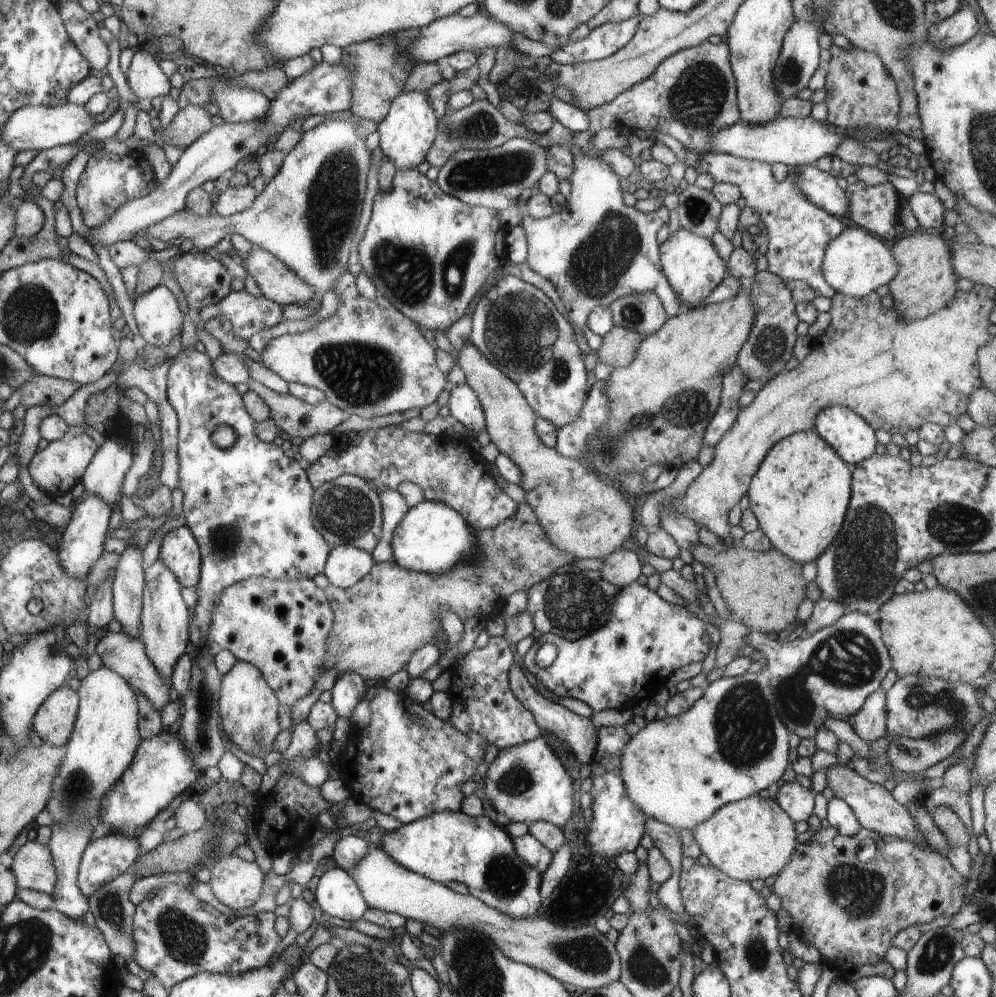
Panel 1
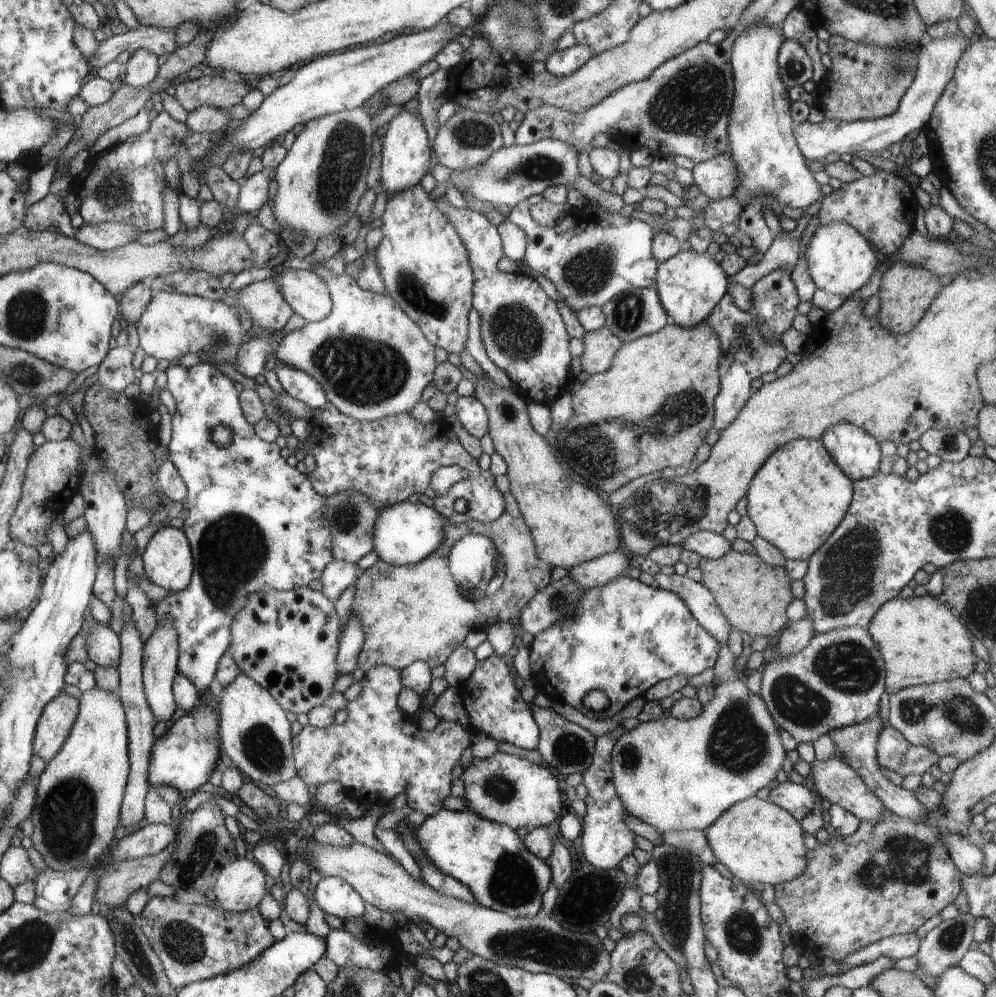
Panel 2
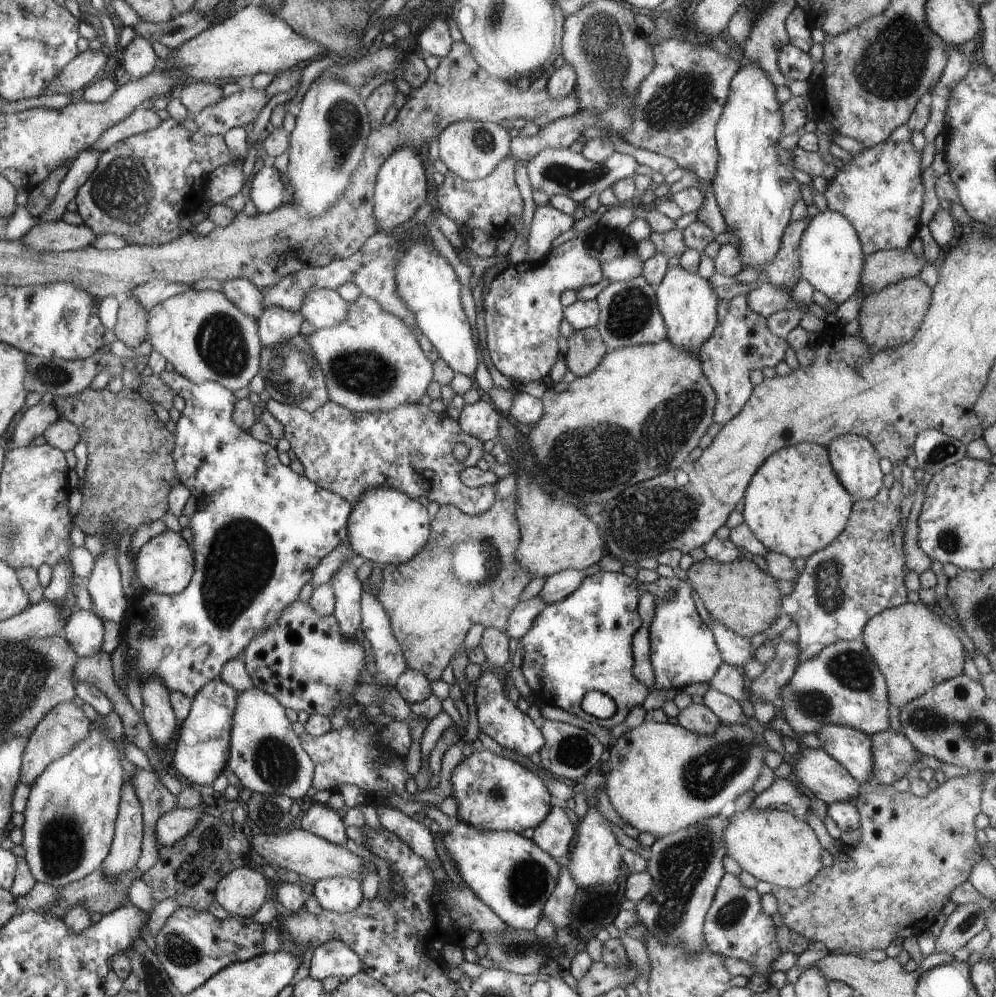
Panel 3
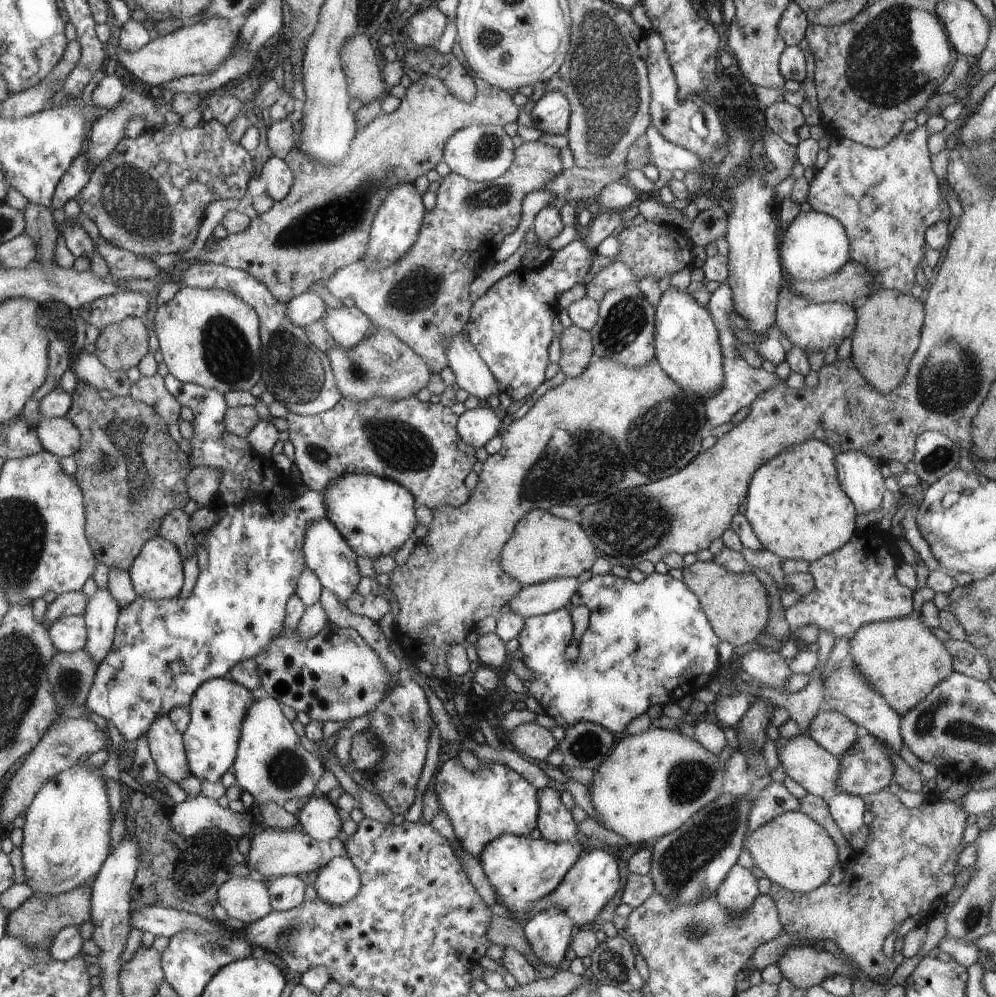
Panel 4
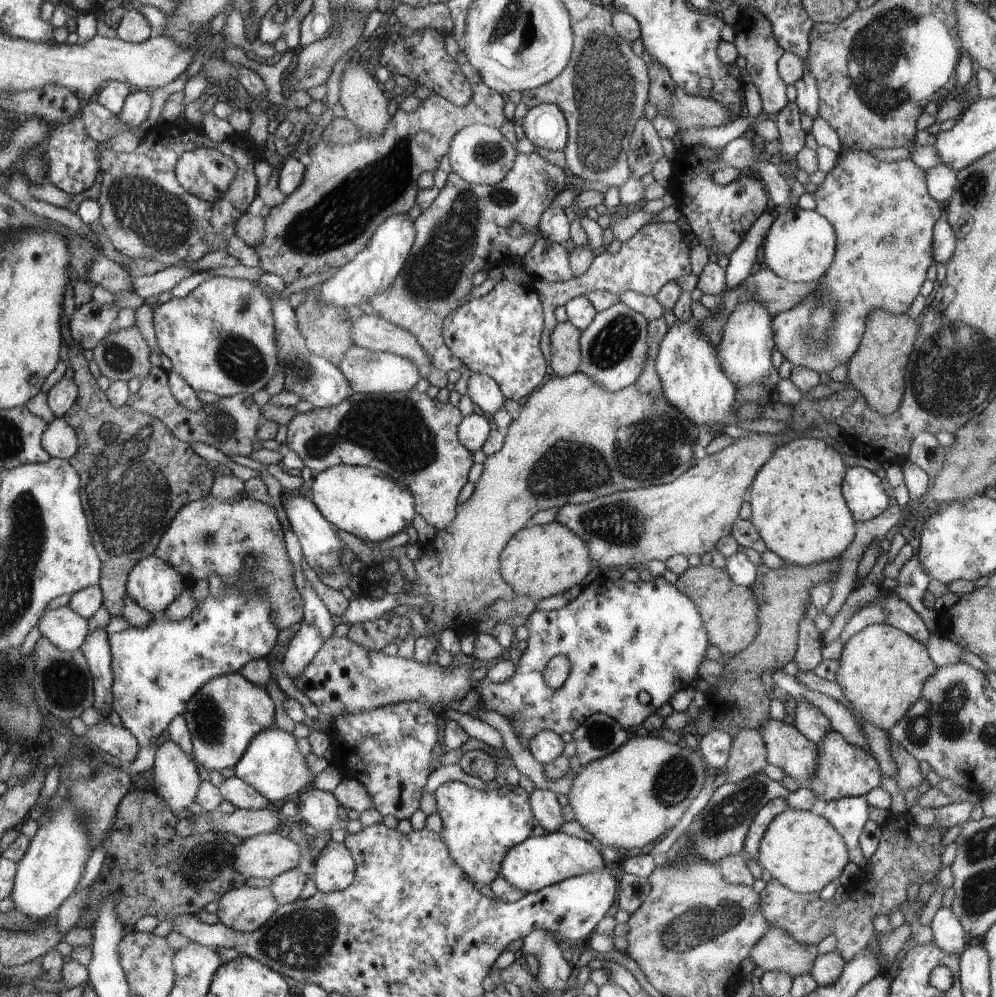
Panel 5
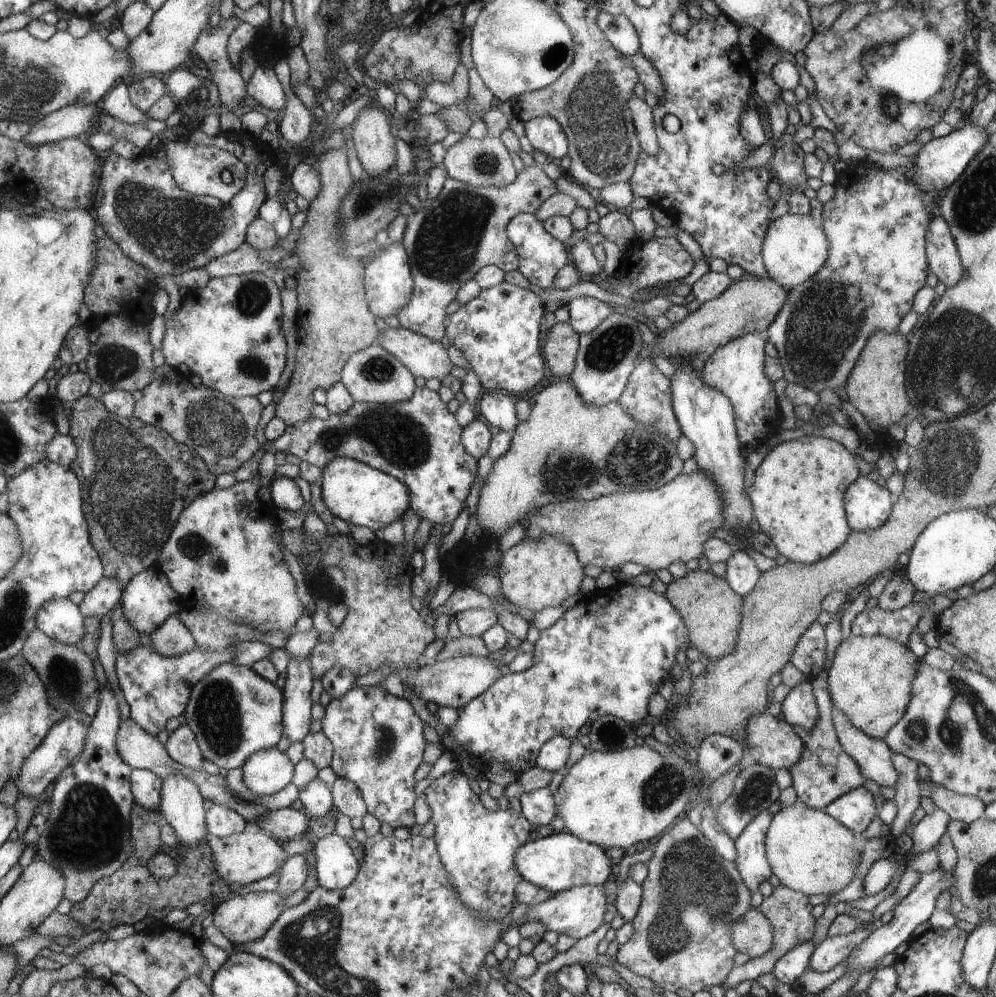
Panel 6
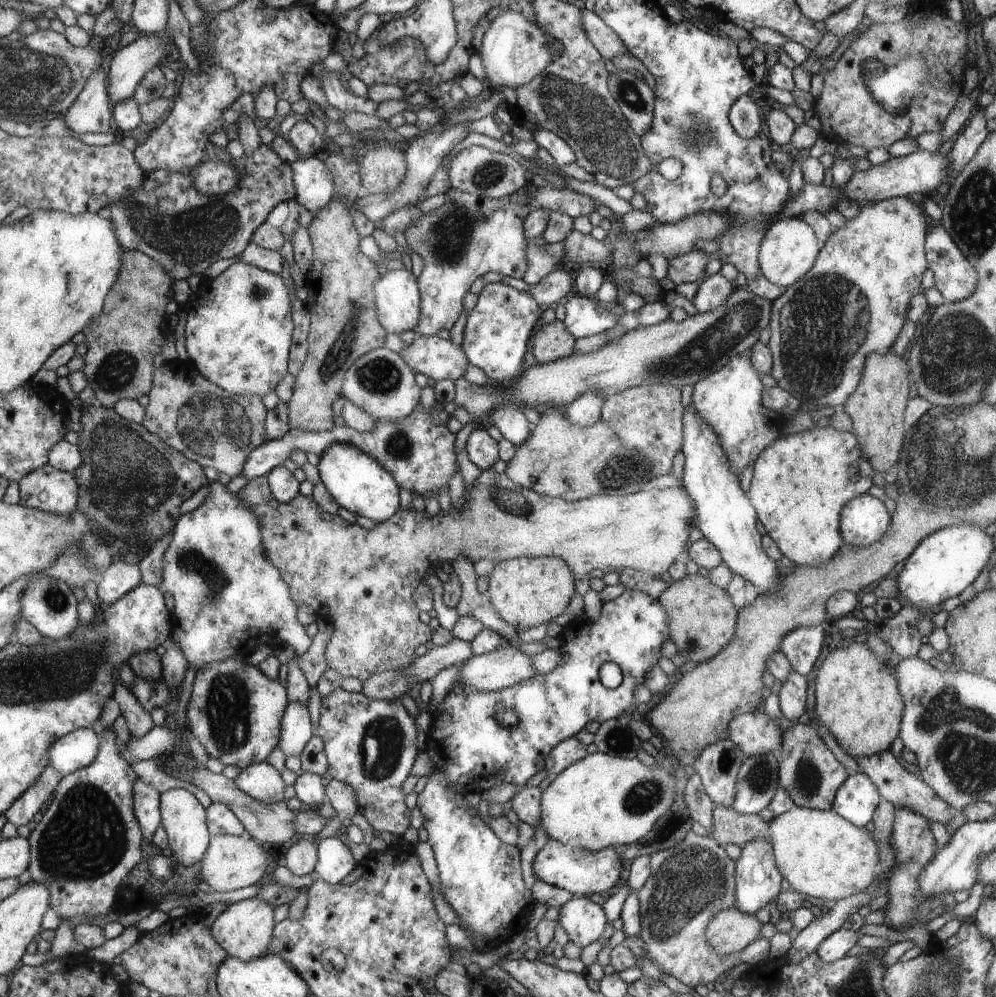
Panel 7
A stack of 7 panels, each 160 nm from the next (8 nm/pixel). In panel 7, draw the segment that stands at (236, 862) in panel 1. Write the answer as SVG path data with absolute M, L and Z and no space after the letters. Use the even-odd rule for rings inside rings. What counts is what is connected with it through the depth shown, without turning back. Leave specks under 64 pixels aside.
M258 897L241 900L229 904L227 909L216 917L210 932L213 933L214 940L227 952L228 957L248 962L269 952L273 928L276 926L274 911L274 906Z

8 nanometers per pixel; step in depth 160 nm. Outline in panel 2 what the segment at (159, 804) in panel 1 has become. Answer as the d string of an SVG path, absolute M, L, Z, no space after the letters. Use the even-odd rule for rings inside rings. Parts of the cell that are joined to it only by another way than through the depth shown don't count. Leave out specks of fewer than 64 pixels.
M214 688L211 694L203 694L199 698L197 705L176 720L170 730L162 738L156 739L150 755L150 782L151 787L174 787L181 794L191 794L192 790L198 790L198 786L206 784L210 774L214 772L214 766L217 766L218 759L221 758L221 735L220 735L220 716L219 716L219 697L218 691Z

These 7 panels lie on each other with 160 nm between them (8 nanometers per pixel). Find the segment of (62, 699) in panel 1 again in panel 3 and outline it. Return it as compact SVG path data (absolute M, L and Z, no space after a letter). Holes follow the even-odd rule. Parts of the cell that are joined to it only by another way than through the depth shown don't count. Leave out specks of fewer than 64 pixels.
M72 702L55 706L34 729L31 734L23 757L21 781L26 786L32 783L46 770L46 767L55 760L66 756L78 743L81 743L94 730L90 720L82 710Z

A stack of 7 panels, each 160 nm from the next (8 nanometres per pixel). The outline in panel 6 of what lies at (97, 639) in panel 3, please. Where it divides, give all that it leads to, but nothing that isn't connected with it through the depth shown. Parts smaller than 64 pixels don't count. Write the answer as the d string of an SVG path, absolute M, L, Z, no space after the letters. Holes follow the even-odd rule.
M58 597L41 604L36 628L65 645L77 645L86 636L86 616L69 597Z

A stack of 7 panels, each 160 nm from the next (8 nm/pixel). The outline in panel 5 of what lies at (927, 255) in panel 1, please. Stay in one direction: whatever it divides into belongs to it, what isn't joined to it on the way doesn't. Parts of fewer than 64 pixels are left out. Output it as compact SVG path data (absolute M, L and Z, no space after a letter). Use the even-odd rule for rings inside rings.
M872 309L866 319L864 338L856 354L846 363L846 382L856 386L856 390L864 394L866 404L882 416L887 417L896 412L904 397L906 372L915 350L919 328L907 313L893 315L882 309Z

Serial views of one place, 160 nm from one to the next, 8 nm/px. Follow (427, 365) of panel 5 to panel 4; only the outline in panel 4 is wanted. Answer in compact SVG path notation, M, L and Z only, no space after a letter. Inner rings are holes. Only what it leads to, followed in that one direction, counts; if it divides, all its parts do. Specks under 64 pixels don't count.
M344 306L339 310L328 308L322 319L337 344L347 349L357 347L375 326L370 317L356 306Z

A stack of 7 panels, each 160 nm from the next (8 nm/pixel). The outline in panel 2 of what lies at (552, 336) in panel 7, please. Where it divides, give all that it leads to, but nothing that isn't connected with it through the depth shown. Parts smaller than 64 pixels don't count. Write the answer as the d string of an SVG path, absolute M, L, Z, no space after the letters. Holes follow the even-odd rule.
M606 325L598 330L585 332L581 339L584 343L584 351L580 357L581 367L590 375L612 367L618 350L625 344Z

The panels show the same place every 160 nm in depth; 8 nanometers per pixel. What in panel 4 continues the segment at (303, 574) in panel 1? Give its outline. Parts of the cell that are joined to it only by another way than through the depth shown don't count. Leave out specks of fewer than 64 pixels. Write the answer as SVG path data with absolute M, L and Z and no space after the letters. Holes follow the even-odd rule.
M170 374L165 377L165 384L179 404L188 406L193 412L191 464L195 467L214 466L224 472L211 504L220 513L220 520L205 530L205 544L202 546L207 550L209 566L208 570L199 573L194 590L188 598L152 600L137 597L130 606L120 611L112 648L97 668L85 706L110 720L126 741L145 736L153 722L158 717L167 716L173 708L188 707L202 683L228 677L234 666L260 655L270 646L271 640L281 635L285 629L288 599L295 594L298 577L306 567L303 550L305 532L309 531L312 523L317 523L320 519L329 521L324 494L311 490L310 494L288 500L272 458L258 455L254 450L251 453L230 450L222 444L220 435L226 431L224 420L229 410L224 394L194 383L183 383ZM172 662L183 662L187 671L174 674L168 668Z

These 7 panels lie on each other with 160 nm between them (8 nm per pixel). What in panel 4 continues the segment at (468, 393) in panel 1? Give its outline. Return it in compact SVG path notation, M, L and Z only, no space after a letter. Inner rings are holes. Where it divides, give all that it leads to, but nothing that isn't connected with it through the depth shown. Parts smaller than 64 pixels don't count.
M479 404L474 409L466 409L458 419L458 436L474 448L485 446L490 439L500 434L500 420L496 414Z

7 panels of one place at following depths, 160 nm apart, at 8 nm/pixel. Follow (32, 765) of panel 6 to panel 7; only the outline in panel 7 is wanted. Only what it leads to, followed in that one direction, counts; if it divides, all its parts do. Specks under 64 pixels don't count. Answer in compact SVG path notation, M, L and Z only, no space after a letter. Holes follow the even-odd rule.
M78 729L63 736L49 750L48 766L63 775L83 769L94 762L99 738L93 729Z

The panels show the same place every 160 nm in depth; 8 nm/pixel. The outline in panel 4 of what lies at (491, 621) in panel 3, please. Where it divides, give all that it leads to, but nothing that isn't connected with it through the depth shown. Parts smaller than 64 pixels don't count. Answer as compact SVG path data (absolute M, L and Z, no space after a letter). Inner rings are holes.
M593 358L588 367L581 372L580 375L568 378L566 377L562 384L550 388L544 395L536 400L534 405L522 416L522 418L512 421L506 427L506 432L502 433L503 445L502 448L493 455L488 455L487 459L483 462L483 468L478 474L479 482L476 488L472 489L472 496L468 502L461 504L459 507L450 508L448 505L436 507L433 511L433 523L428 533L422 540L416 542L414 551L408 556L408 560L402 566L396 565L394 570L390 573L391 581L386 588L386 593L392 595L395 599L395 620L394 620L394 641L401 643L403 646L410 643L412 648L405 647L404 651L409 656L409 650L414 652L414 656L422 656L434 662L434 672L432 678L438 685L447 686L446 683L442 684L441 678L451 676L446 662L448 648L451 644L464 642L468 630L486 616L496 617L500 612L500 608L504 604L508 604L524 587L521 582L514 580L508 576L501 568L501 552L504 546L509 542L516 530L517 524L520 520L524 519L530 511L541 510L547 511L550 506L576 506L576 508L584 508L588 504L600 502L602 498L608 498L624 488L636 488L642 484L648 484L669 476L672 476L676 471L682 470L687 464L693 462L696 454L702 450L700 448L700 432L704 428L704 399L699 397L696 393L691 393L682 389L681 386L656 362L652 360L648 364L640 368L630 367L628 365L619 365L616 361L611 361L602 358Z

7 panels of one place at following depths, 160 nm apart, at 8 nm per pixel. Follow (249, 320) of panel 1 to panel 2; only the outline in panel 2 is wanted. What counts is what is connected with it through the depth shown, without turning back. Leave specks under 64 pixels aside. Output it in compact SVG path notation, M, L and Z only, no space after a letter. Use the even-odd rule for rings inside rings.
M276 279L253 282L234 296L250 314L256 327L273 331L283 329L295 313L282 294Z

